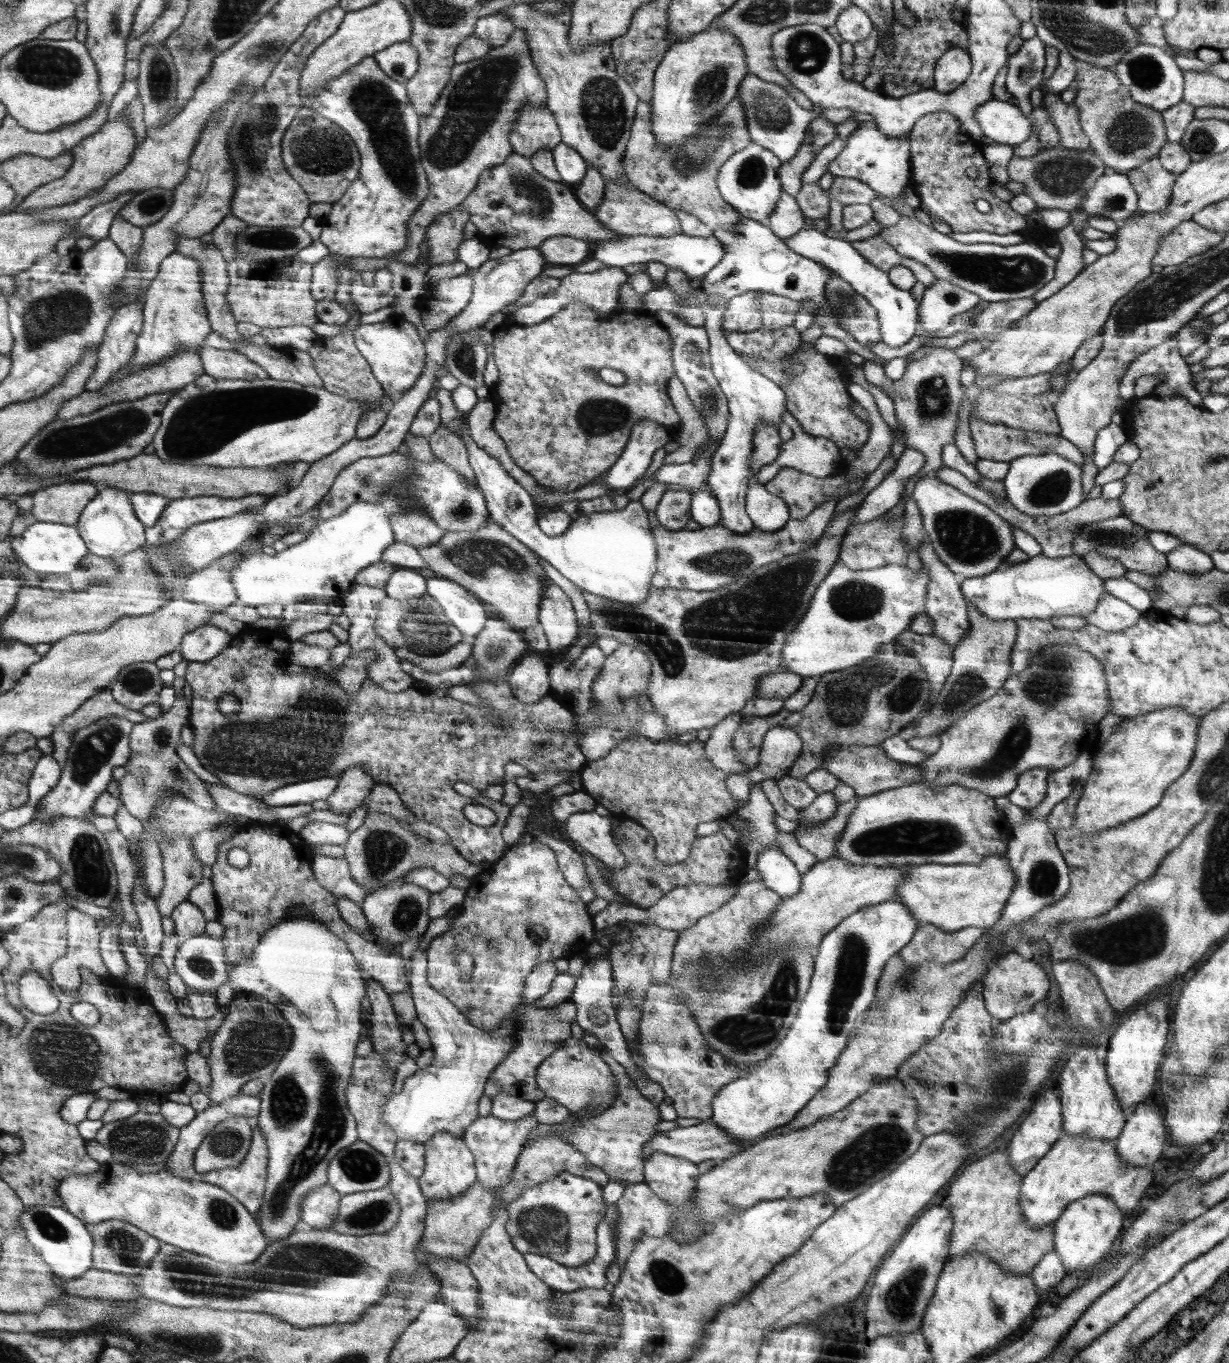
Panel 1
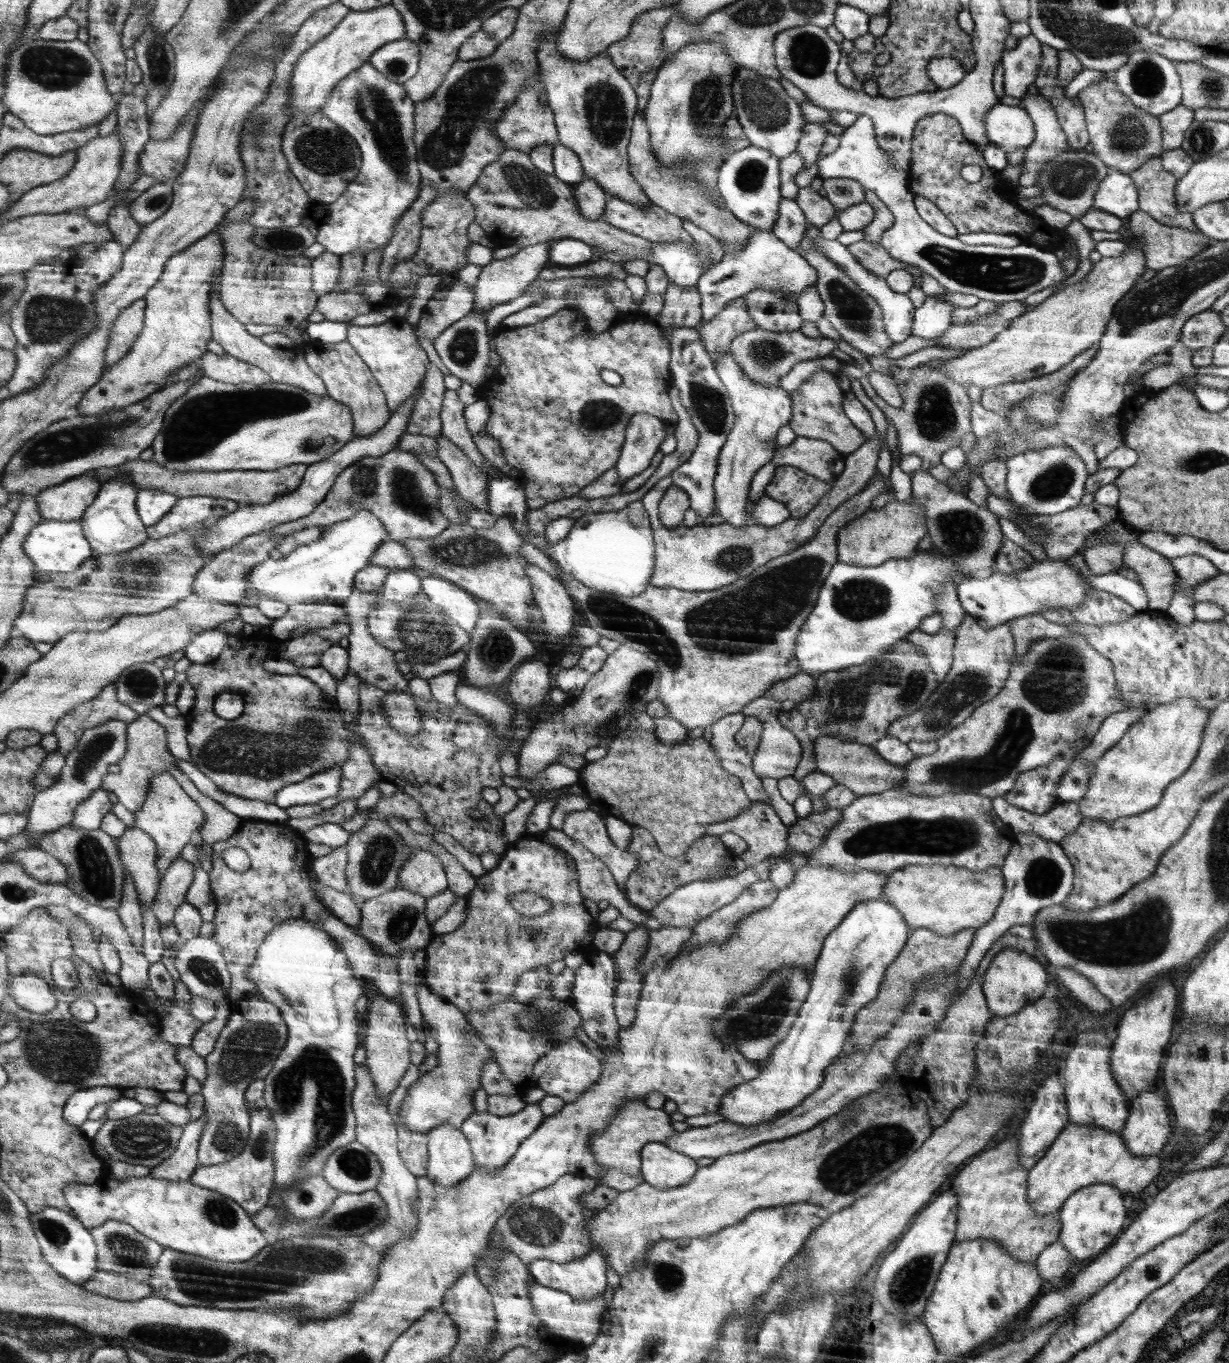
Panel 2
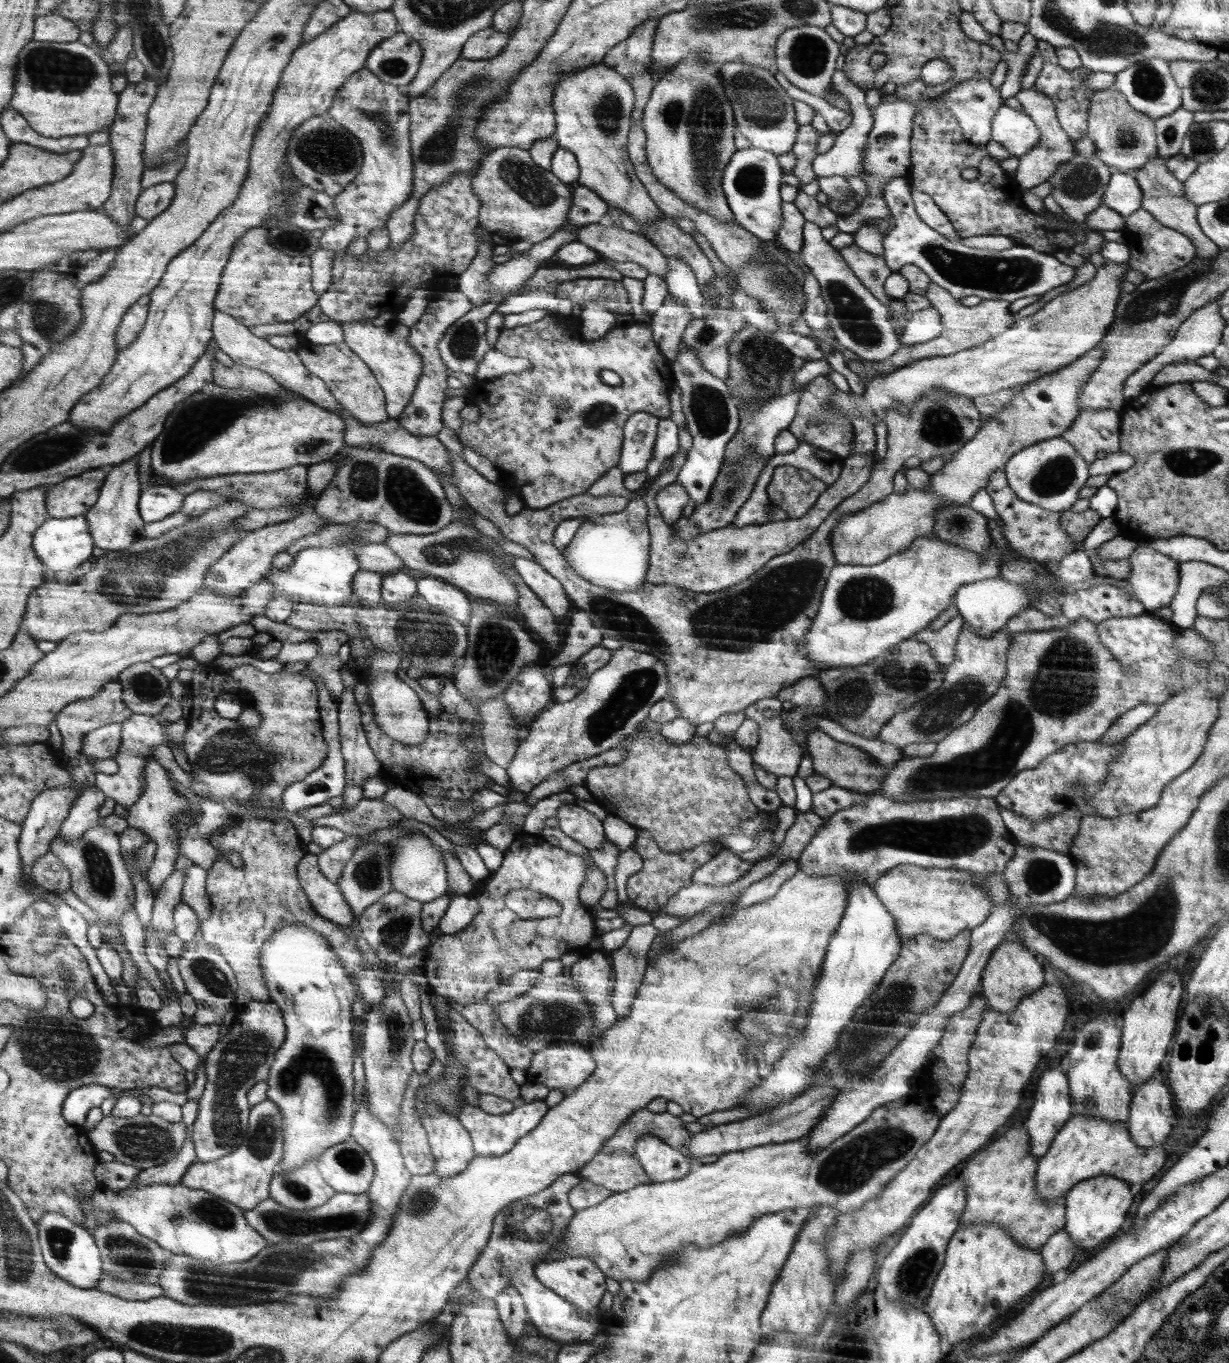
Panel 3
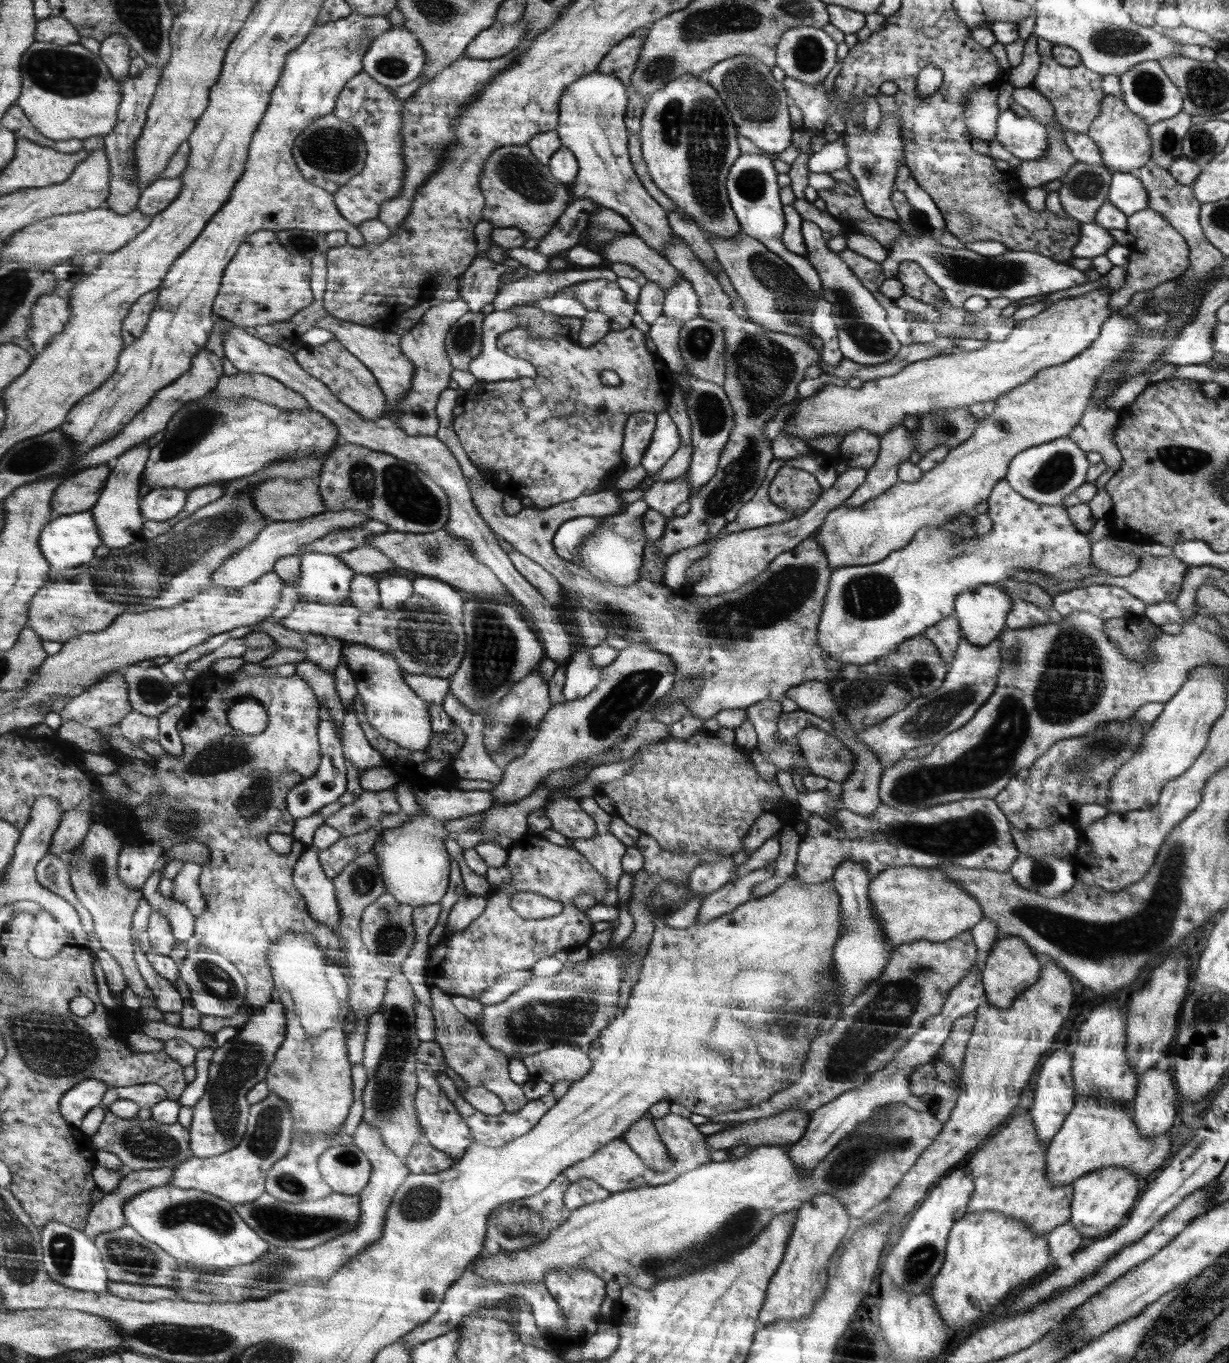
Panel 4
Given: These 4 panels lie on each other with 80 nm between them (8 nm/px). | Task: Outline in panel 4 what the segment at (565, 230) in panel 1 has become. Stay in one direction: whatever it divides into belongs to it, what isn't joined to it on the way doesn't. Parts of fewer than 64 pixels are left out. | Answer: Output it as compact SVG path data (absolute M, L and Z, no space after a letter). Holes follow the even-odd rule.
M506 145L492 152L480 180L481 192L487 197L483 220L497 228L518 228L527 240L540 240L567 210L570 194L564 183L552 176L548 165L541 163L526 145ZM632 233L618 235L610 244L604 245L603 255L611 263L627 264L638 269L644 273L648 281L658 283L665 293L668 293L683 276L664 255L656 252L642 238Z

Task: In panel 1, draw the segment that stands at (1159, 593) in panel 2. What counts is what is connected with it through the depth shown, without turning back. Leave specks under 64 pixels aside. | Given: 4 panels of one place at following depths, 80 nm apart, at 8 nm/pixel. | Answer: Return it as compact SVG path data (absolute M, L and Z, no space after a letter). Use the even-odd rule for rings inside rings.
M1124 516L1096 521L1092 524L1083 524L1078 529L1078 532L1073 534L1073 554L1083 558L1087 552L1095 550L1098 554L1115 558L1127 570L1157 576L1157 574L1164 572L1169 566L1166 555L1158 552L1149 543L1149 532L1150 530L1146 527L1141 524L1136 524Z

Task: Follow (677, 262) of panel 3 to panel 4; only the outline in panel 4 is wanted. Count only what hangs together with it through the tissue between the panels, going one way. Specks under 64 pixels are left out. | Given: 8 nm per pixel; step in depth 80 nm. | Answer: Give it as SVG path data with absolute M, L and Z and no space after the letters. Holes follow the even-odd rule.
M682 276L665 294L663 314L668 320L681 320L685 323L700 317L698 304L698 295L691 289L690 282Z

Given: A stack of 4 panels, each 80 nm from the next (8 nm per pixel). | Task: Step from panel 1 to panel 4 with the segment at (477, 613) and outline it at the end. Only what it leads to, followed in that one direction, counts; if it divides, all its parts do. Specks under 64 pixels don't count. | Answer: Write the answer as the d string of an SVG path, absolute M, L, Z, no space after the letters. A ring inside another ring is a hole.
M418 578L418 580L414 580L413 584L415 595L425 596L426 599L432 600L450 616L463 617L462 598L452 586L440 582L436 578Z

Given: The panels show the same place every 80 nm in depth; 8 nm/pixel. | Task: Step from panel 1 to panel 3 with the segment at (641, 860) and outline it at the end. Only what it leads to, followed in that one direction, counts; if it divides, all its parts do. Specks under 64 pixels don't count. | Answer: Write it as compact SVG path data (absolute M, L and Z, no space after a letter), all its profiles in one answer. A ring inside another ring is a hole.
M637 829L637 832L638 838L633 849L642 858L643 866L636 874L628 877L626 888L630 903L644 911L658 911L673 894L691 883L692 874L697 868L710 862L725 849L722 843L709 840L690 851L666 853L659 849L651 832L644 829Z

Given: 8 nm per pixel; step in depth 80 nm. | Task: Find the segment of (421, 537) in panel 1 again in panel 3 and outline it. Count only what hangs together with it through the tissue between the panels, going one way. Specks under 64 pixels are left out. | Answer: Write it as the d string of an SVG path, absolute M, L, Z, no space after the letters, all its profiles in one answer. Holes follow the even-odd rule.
M346 445L332 459L339 460L337 469L320 496L315 500L314 510L324 522L342 525L354 521L376 522L387 528L390 535L434 534L454 522L454 509L447 500L446 490L439 477L423 461L396 453Z

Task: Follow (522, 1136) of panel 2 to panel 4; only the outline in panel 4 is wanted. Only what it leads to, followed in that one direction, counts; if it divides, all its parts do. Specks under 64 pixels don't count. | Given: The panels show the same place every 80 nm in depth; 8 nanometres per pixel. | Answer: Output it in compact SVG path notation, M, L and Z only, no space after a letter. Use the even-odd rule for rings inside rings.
M444 1072L439 1074L438 1080L442 1090L446 1095L448 1095L451 1103L456 1105L458 1112L460 1112L461 1116L471 1129L471 1135L474 1137L474 1142L483 1144L485 1147L490 1148L504 1147L508 1141L518 1139L519 1136L526 1135L527 1132L531 1131L532 1127L535 1127L536 1123L538 1123L539 1120L542 1119L543 1116L546 1115L547 1112L550 1111L557 1103L557 1098L554 1097L552 1091L550 1091L544 1097L529 1101L529 1103L525 1104L525 1106L518 1112L505 1111L498 1116L490 1116L488 1114L484 1114L483 1112L478 1112L477 1110L470 1111L467 1101L459 1095L454 1087L454 1082Z

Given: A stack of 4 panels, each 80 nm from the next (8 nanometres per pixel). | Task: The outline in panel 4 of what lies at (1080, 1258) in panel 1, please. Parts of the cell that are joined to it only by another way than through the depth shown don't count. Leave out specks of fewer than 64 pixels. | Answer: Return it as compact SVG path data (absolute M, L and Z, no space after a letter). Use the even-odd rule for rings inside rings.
M1105 1166L1098 1170L1088 1172L1087 1175L1080 1176L1073 1183L1072 1203L1070 1203L1070 1222L1072 1226L1081 1233L1081 1238L1100 1238L1110 1232L1114 1232L1116 1228L1122 1225L1122 1220L1126 1218L1126 1214L1132 1206L1134 1201L1138 1198L1138 1184L1139 1176L1133 1175L1127 1168Z

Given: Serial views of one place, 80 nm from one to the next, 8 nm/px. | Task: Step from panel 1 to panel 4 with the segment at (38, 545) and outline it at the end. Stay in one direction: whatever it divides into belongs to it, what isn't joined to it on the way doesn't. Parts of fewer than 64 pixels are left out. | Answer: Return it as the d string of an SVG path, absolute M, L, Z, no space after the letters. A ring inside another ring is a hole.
M89 511L78 512L76 514L62 515L59 518L51 519L40 536L40 548L48 560L51 570L64 570L64 568L72 568L78 564L86 564L95 556L94 550L103 544L103 538L99 530L95 518Z

